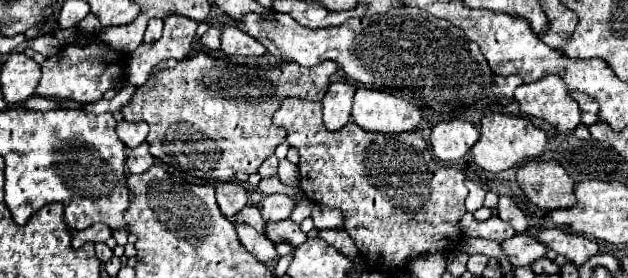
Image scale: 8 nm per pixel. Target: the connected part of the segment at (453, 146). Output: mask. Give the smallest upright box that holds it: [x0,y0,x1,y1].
[431,120,479,162]

